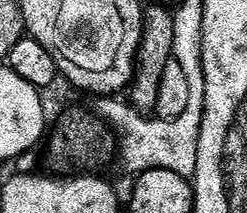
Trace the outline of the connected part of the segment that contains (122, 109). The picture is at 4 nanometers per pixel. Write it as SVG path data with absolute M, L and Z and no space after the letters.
M116 97L99 98L95 102L95 112L99 118L116 127L120 137L120 159L123 167L134 175L160 168L178 176L193 178L198 160L201 110L188 110L175 122L157 117L143 117L129 102L120 100Z

